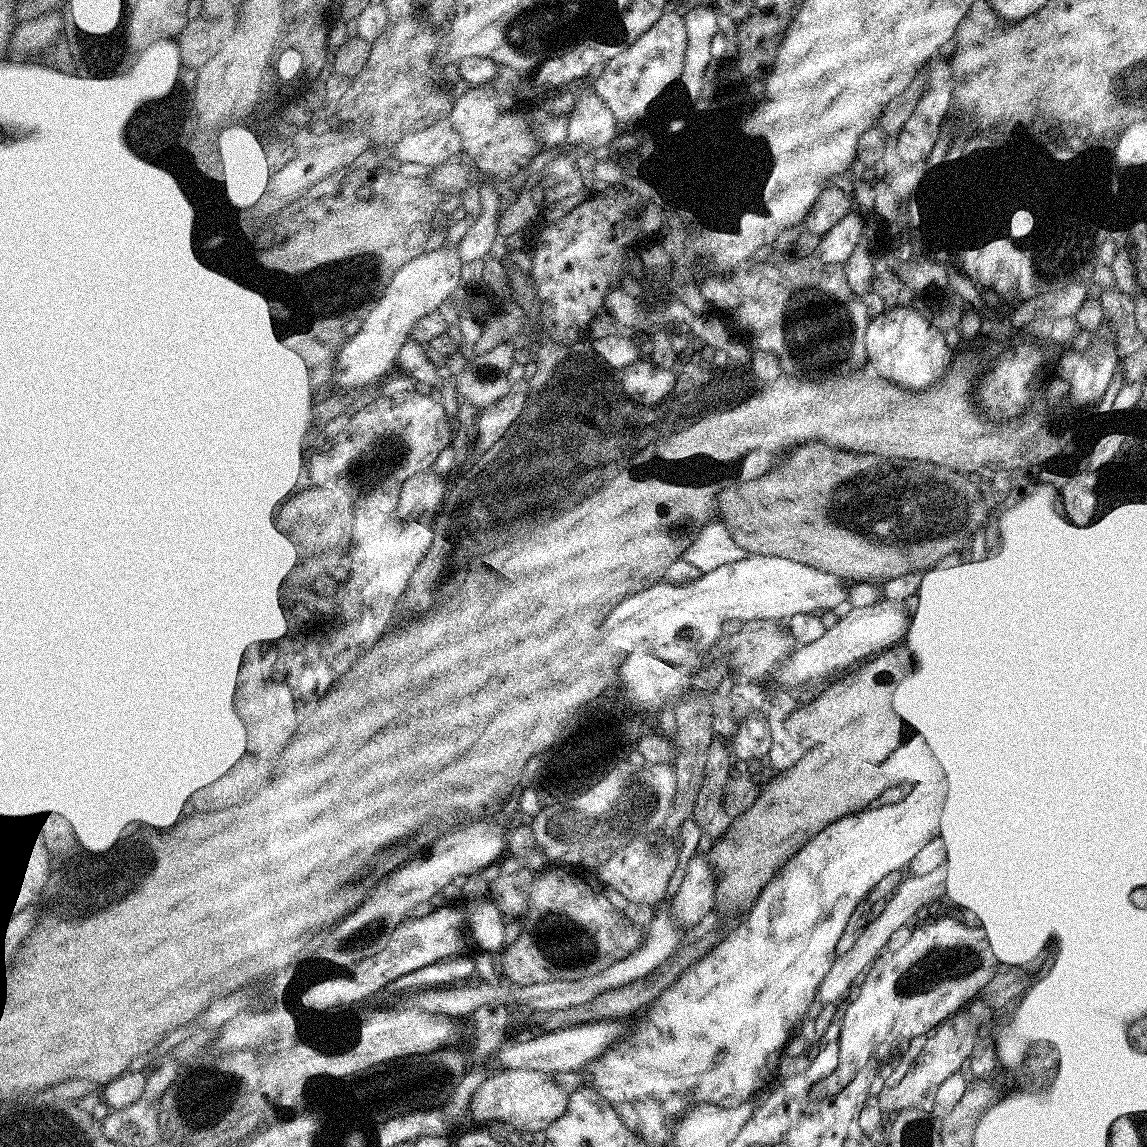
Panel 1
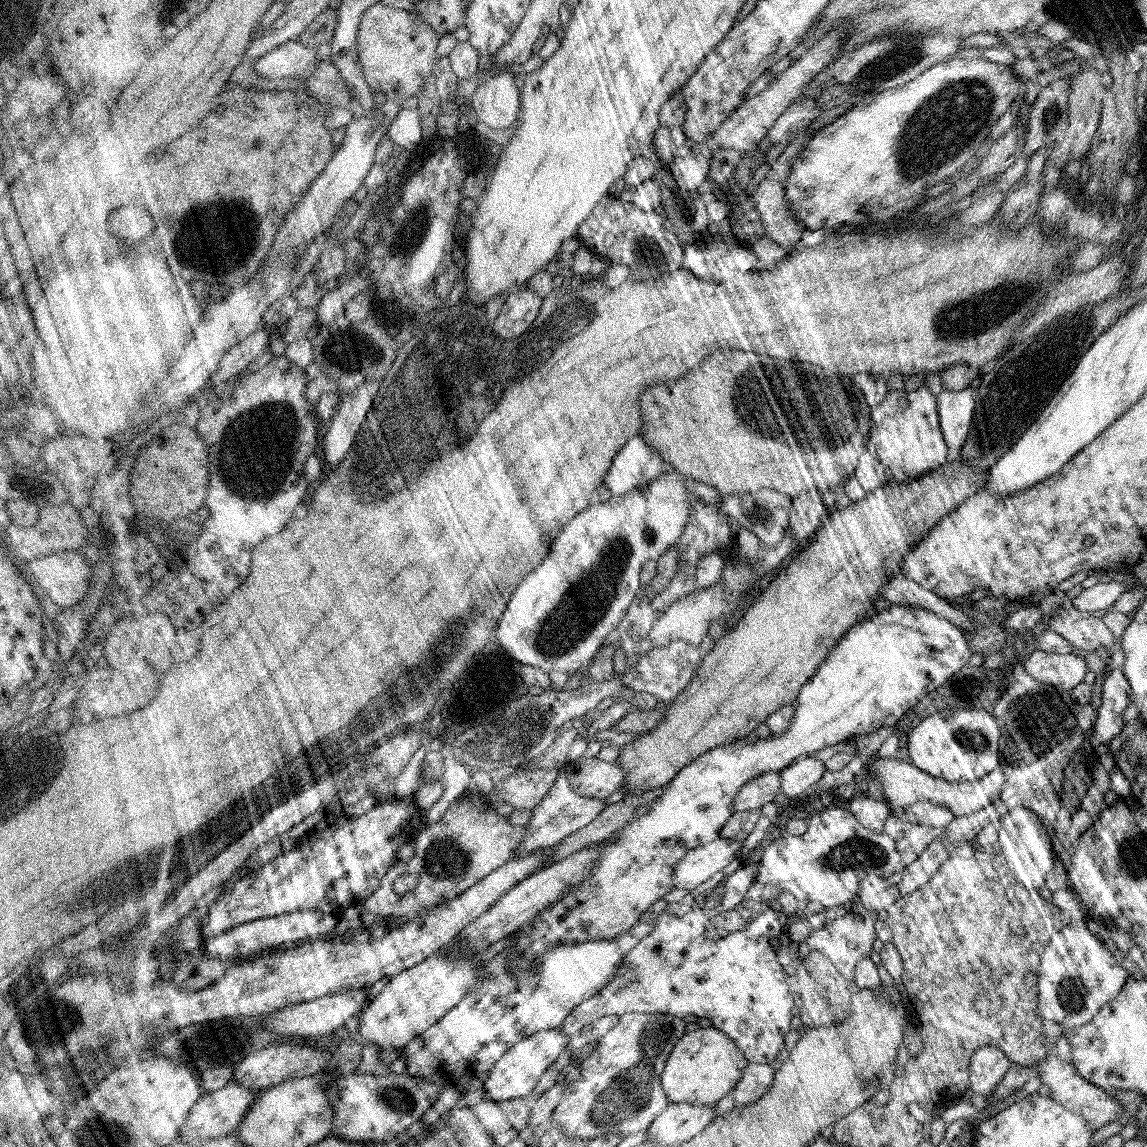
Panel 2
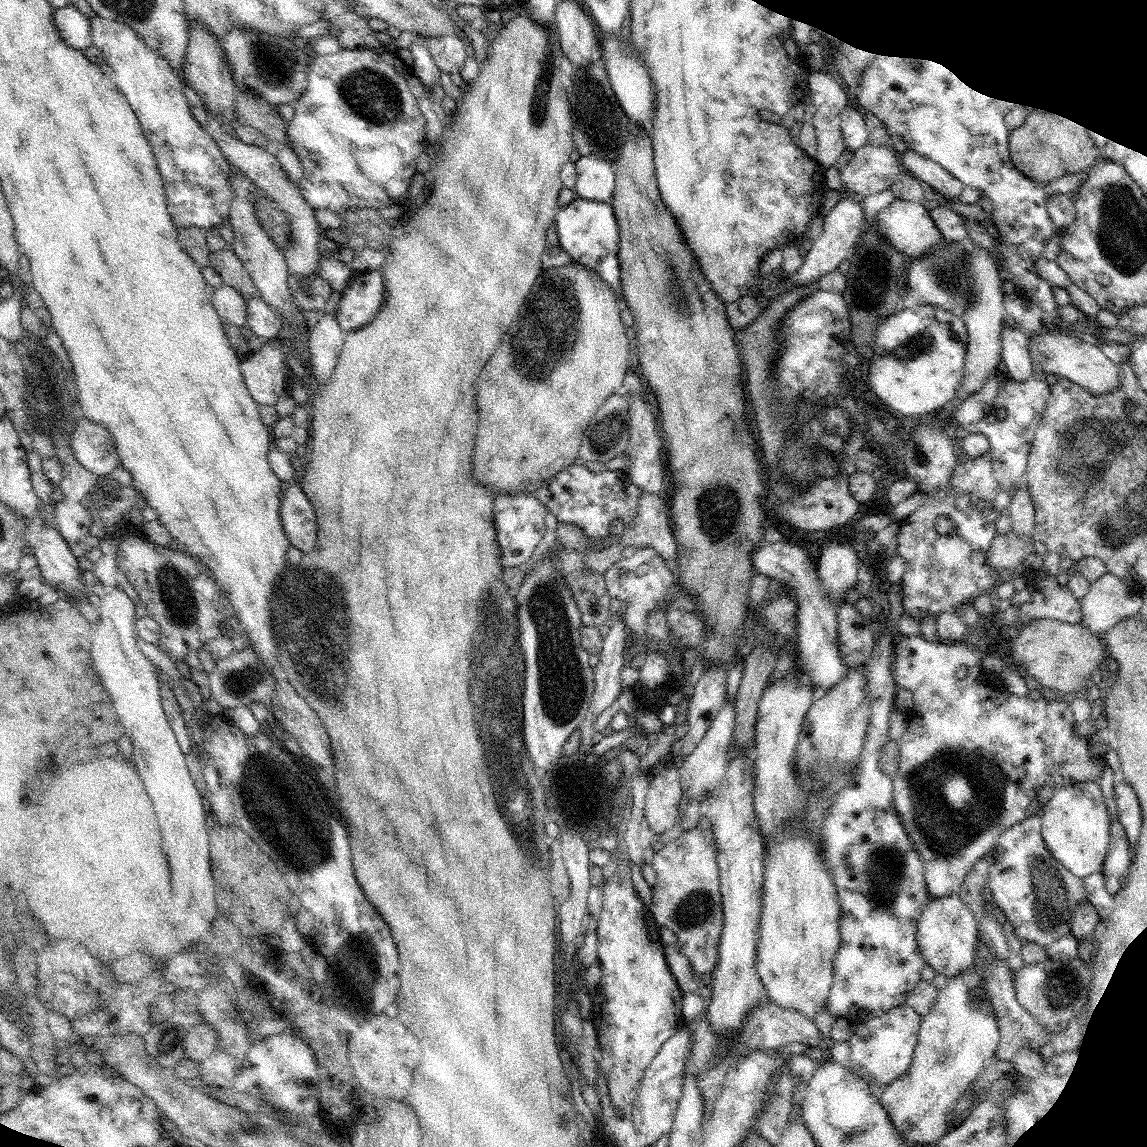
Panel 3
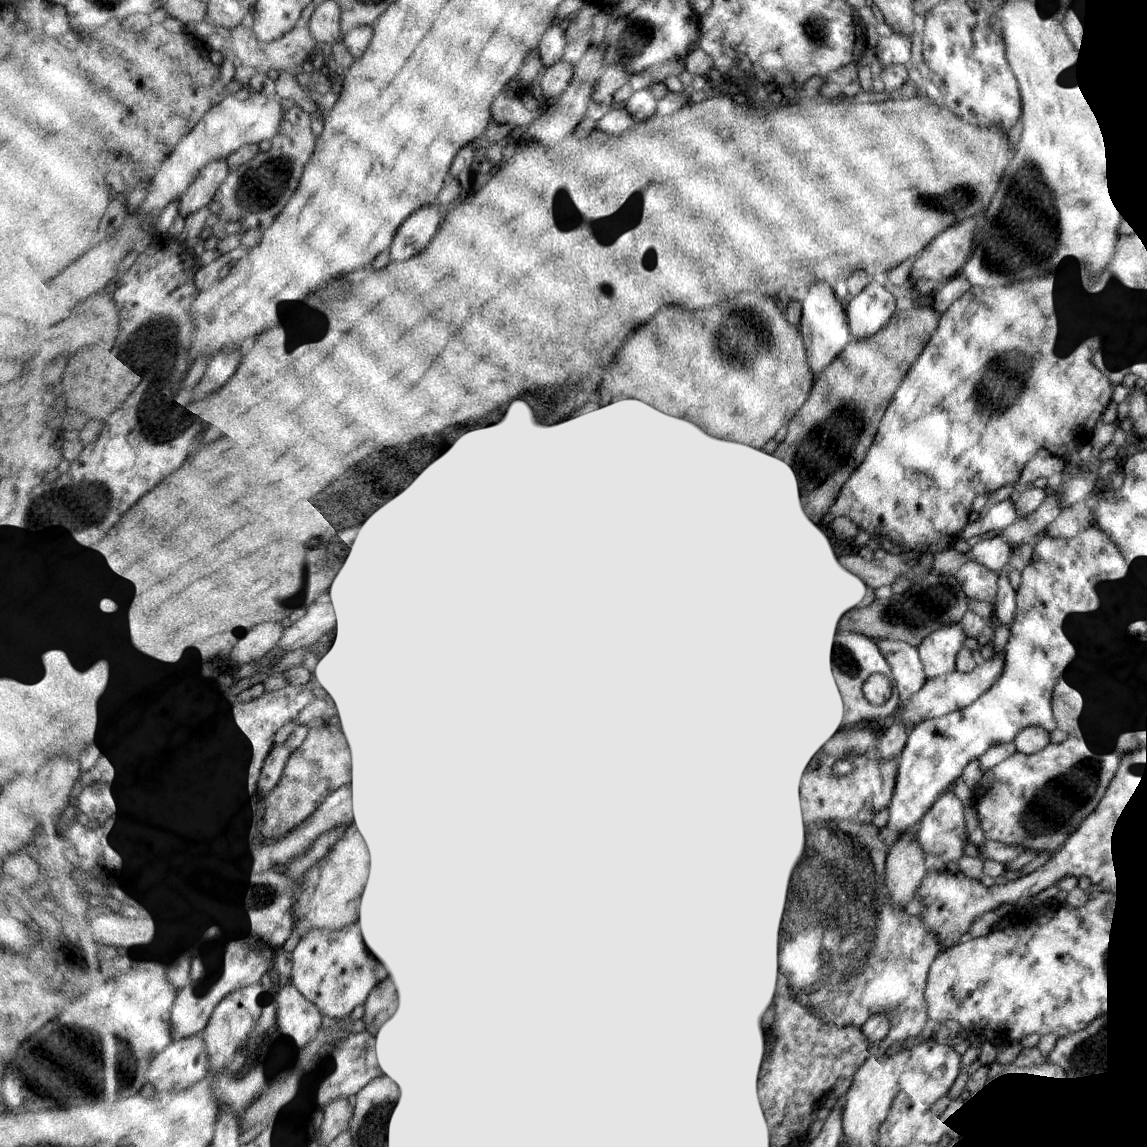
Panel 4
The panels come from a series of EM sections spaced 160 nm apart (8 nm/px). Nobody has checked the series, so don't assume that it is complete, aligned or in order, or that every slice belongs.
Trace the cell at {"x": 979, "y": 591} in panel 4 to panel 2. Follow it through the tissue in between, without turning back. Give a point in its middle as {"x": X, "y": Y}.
{"x": 1084, "y": 631}

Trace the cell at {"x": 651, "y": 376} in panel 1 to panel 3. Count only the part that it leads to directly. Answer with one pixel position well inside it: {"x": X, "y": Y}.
{"x": 301, "y": 519}

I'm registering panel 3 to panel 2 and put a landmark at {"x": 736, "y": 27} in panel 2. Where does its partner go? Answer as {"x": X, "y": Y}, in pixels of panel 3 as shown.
{"x": 136, "y": 106}

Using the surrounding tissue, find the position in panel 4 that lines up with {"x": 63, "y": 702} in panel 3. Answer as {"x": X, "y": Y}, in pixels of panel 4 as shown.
{"x": 142, "y": 127}

